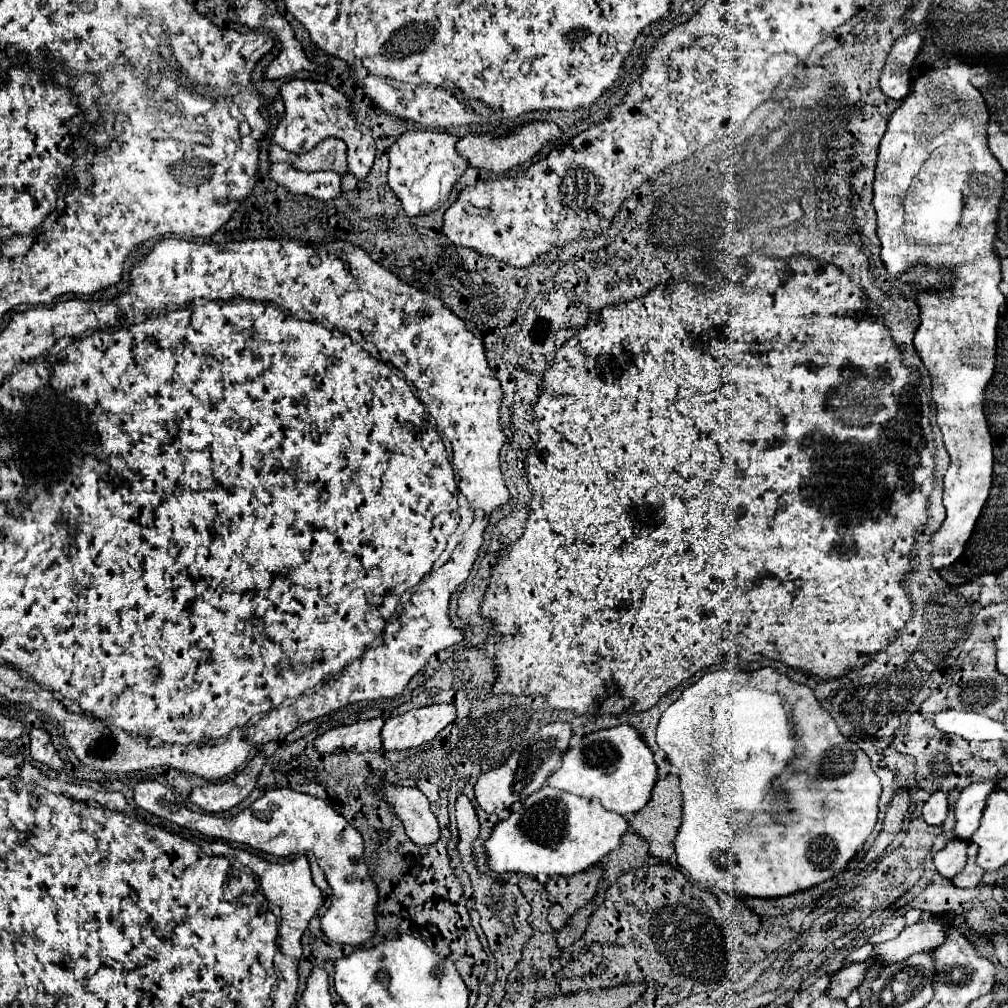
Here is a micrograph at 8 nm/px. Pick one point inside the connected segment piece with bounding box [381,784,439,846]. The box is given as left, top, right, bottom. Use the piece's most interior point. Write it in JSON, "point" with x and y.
{"point":[410,805]}

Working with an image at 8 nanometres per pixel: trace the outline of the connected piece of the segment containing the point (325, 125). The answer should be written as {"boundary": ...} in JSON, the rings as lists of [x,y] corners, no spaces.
{"boundary":[[[291,80],[283,84],[281,98],[287,104],[287,110],[271,138],[273,144],[279,144],[289,152],[303,154],[305,150],[313,150],[315,144],[319,144],[325,138],[341,138],[347,144],[349,172],[353,172],[359,180],[363,180],[369,174],[375,158],[375,142],[371,130],[351,116],[351,104],[339,90],[329,86],[327,82]]]}

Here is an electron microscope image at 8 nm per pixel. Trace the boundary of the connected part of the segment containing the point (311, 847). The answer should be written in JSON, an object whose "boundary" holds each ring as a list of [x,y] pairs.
{"boundary":[[[147,780],[133,786],[135,802],[143,810],[167,818],[168,821],[183,828],[197,830],[205,836],[221,838],[225,842],[247,844],[253,850],[261,850],[275,856],[289,856],[297,852],[313,852],[317,864],[327,874],[327,882],[333,888],[333,900],[329,910],[321,916],[321,930],[329,940],[339,944],[359,946],[373,938],[375,934],[375,906],[379,900],[377,886],[369,876],[369,866],[363,860],[363,838],[361,834],[325,800],[295,792],[291,788],[269,790],[265,796],[255,800],[251,808],[237,816],[223,818],[205,812],[193,812],[183,803],[177,802],[171,788]]]}

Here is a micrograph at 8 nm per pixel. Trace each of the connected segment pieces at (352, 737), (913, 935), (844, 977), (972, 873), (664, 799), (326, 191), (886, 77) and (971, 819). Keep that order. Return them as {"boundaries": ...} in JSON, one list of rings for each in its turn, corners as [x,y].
{"boundaries":[[[[361,720],[351,726],[331,728],[319,738],[315,738],[315,750],[319,754],[335,754],[343,750],[367,752],[367,750],[381,750],[381,728],[383,720]]],[[[929,918],[927,922],[917,922],[909,928],[905,928],[897,938],[883,942],[879,946],[873,946],[873,958],[879,960],[881,964],[893,964],[893,962],[901,962],[901,960],[905,960],[917,952],[931,952],[931,950],[941,946],[941,942],[945,940],[945,932],[947,932],[947,920],[945,918]]],[[[857,962],[857,964],[843,966],[831,976],[831,986],[827,988],[827,994],[831,998],[847,998],[863,982],[867,968],[869,968],[869,962]]],[[[971,842],[967,846],[967,864],[965,864],[965,868],[951,880],[957,888],[973,888],[981,882],[985,872],[975,864],[975,856],[977,856],[977,846]]],[[[669,774],[669,776],[661,778],[661,780],[657,780],[657,784],[653,788],[651,800],[631,820],[631,830],[637,832],[637,834],[641,834],[649,842],[651,856],[657,856],[657,858],[663,858],[663,860],[671,862],[675,858],[673,842],[675,842],[679,826],[681,826],[681,790],[679,790],[679,778],[675,774]]],[[[289,162],[271,164],[271,180],[289,188],[293,194],[307,194],[317,200],[331,200],[341,194],[341,176],[327,172],[301,172]]],[[[911,32],[895,40],[887,56],[885,68],[879,76],[879,86],[885,96],[901,102],[909,94],[909,70],[921,46],[923,46],[923,36],[919,32]]],[[[991,780],[969,784],[959,800],[955,802],[955,828],[953,834],[957,840],[971,840],[971,834],[979,828],[979,818],[983,814],[983,806],[987,796],[995,790]]]]}

